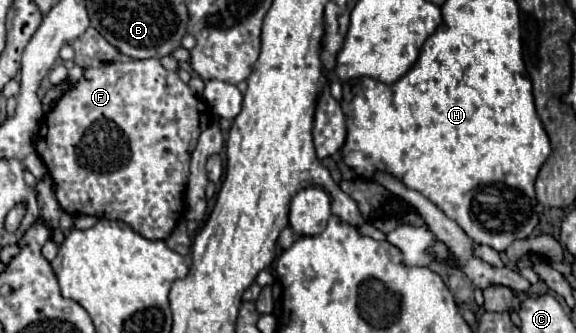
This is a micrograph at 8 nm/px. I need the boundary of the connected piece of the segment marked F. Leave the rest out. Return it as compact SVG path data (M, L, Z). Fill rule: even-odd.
M159 59L113 61L113 63L97 67L97 69L85 69L85 75L81 77L81 81L75 83L67 93L63 93L63 97L57 101L57 105L45 115L35 147L37 147L39 157L43 159L49 175L55 181L59 205L67 213L71 213L71 215L105 217L105 219L113 219L113 221L125 221L127 225L137 229L137 233L141 233L143 237L167 239L169 233L173 231L177 219L183 213L183 207L185 207L185 187L187 187L187 179L189 179L189 159L191 159L191 153L193 153L193 149L197 145L197 137L201 133L201 125L207 125L207 121L209 121L207 105L191 93L189 85L183 83L175 71L167 71L159 63Z

